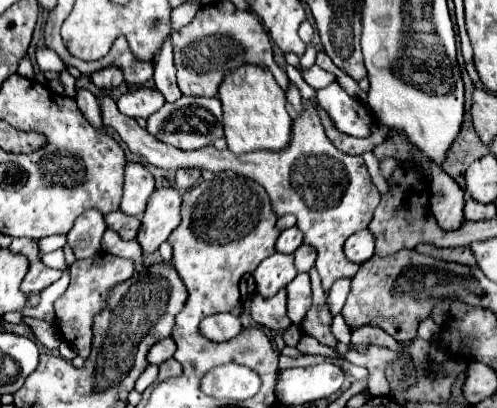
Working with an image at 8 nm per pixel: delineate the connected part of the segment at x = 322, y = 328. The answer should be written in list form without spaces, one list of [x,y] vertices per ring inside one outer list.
[[[328,304],[324,306],[312,306],[304,320],[302,320],[302,332],[316,338],[320,344],[324,346],[330,346],[332,350],[336,350],[336,338],[330,330],[330,324],[332,324],[332,314],[328,310]]]

